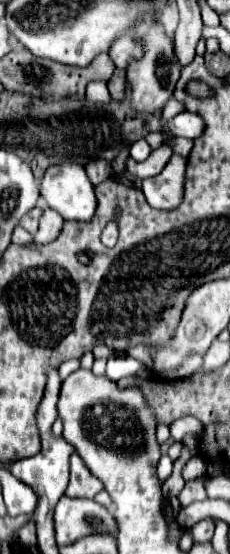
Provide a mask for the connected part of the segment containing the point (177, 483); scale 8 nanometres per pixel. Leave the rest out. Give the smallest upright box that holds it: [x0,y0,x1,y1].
[162,448,190,498]

